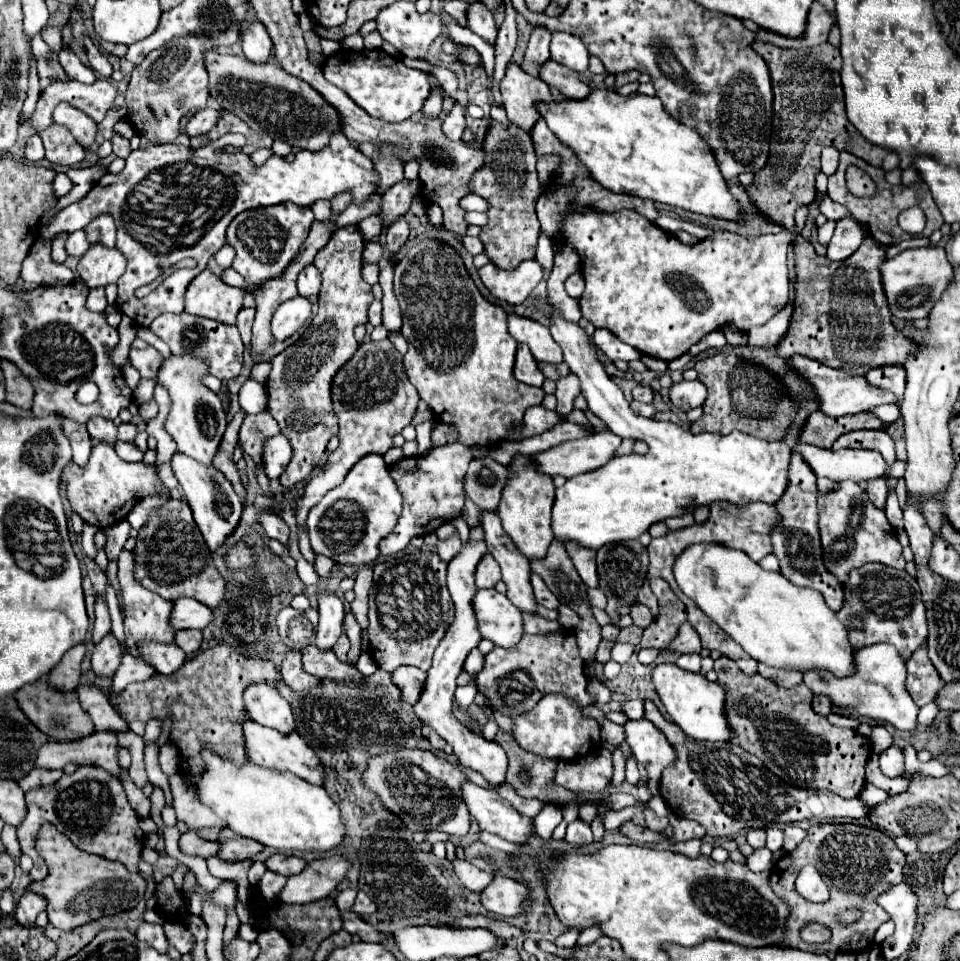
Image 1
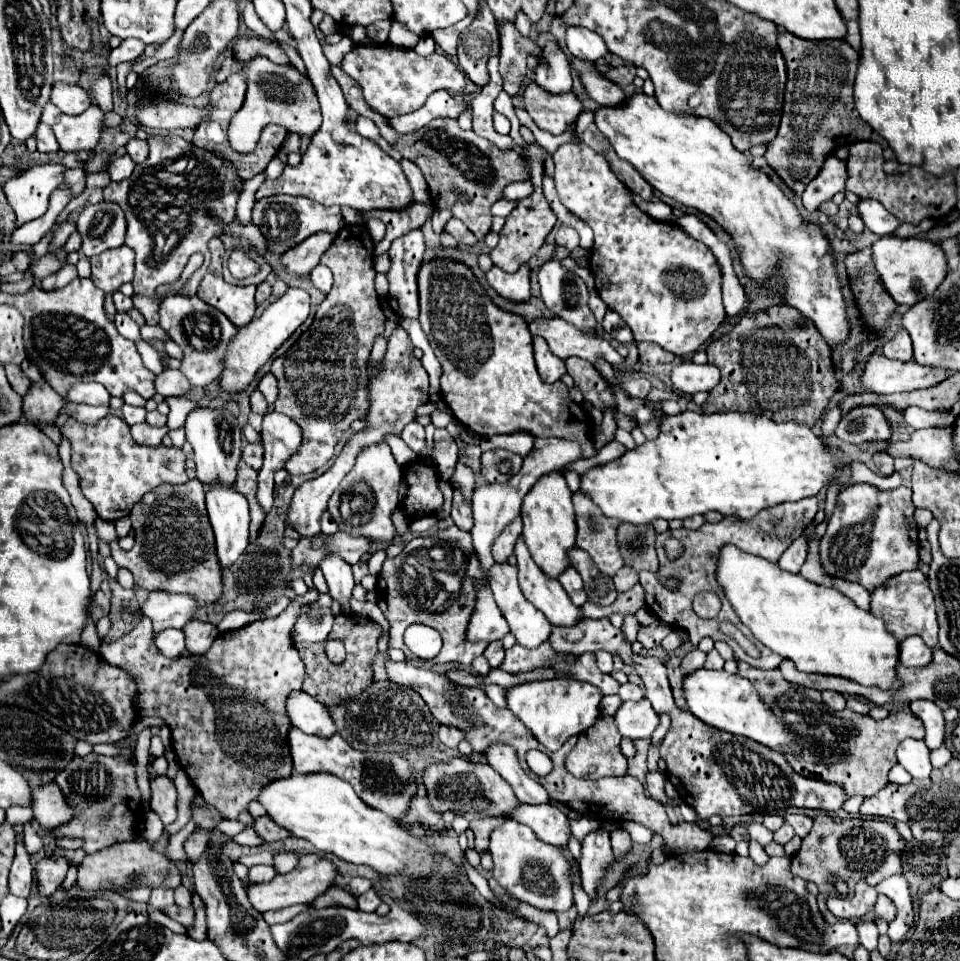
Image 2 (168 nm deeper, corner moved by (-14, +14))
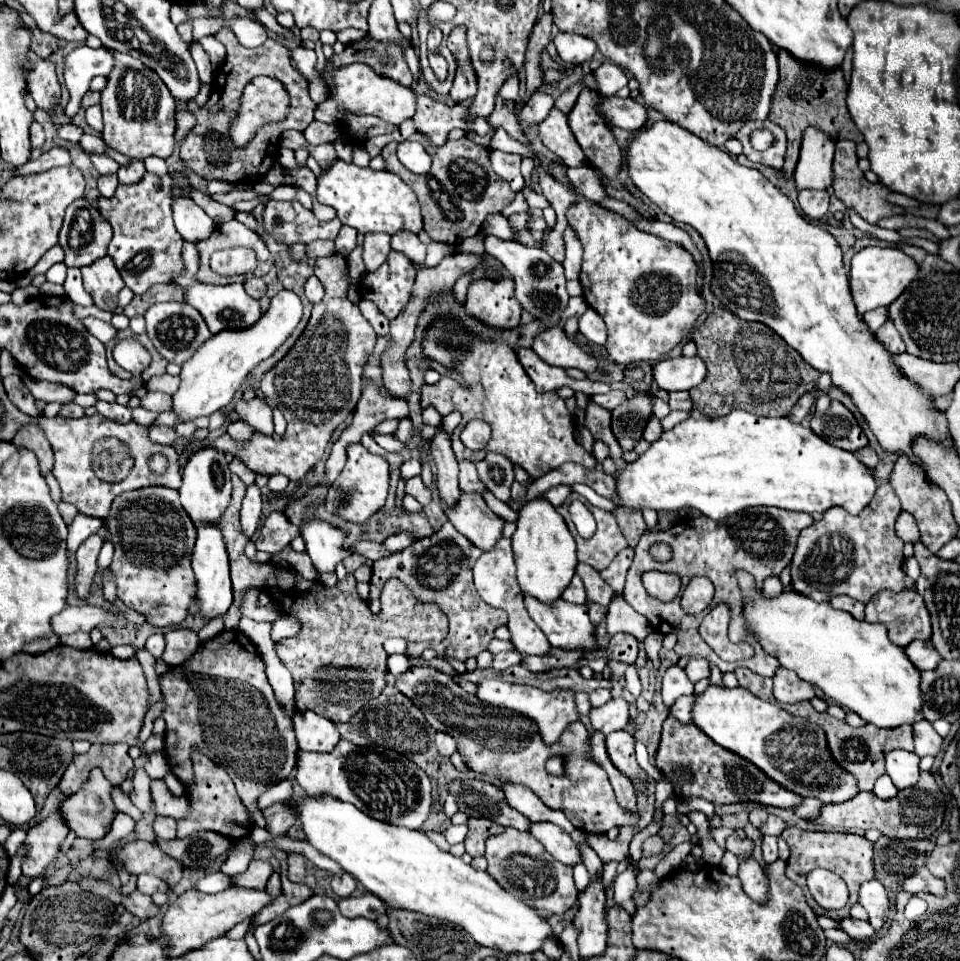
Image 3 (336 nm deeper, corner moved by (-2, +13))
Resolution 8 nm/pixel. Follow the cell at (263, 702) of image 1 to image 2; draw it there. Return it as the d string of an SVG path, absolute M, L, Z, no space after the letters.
M303 690L295 692L287 700L287 716L291 718L291 724L305 734L321 736L321 738L331 738L335 736L335 724L333 718L329 716L327 706L305 694Z

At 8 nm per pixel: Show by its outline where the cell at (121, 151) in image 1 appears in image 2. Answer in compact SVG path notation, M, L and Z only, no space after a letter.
M131 138L129 144L125 146L125 150L127 150L127 154L131 156L131 160L133 160L135 164L141 164L143 158L147 158L147 154L149 154L147 142L143 142L143 140L139 140L139 138Z

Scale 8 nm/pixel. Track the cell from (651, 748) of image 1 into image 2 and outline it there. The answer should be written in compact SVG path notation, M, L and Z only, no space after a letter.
M647 700L623 702L613 716L619 732L631 740L651 736L659 724L659 716Z

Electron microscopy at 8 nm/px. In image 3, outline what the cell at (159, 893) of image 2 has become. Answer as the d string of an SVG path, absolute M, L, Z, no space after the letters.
M139 875L137 889L141 893L145 893L145 895L153 895L157 891L167 891L167 885L159 877L155 877L155 875Z

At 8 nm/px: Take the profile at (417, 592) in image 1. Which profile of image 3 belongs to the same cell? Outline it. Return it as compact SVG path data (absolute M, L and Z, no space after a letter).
M445 523L439 531L435 531L431 537L417 539L407 549L397 551L395 555L381 557L373 563L373 577L369 581L371 593L367 599L367 605L373 613L379 611L379 593L387 579L399 579L417 601L421 603L435 603L439 609L449 617L449 635L441 643L413 643L407 641L407 657L409 659L421 659L423 649L433 649L437 653L437 659L457 659L465 661L469 657L477 657L481 651L487 649L489 641L493 639L493 631L497 625L507 623L507 613L497 611L495 607L487 605L475 585L473 585L473 565L479 557L479 551L475 545L461 535L451 523Z

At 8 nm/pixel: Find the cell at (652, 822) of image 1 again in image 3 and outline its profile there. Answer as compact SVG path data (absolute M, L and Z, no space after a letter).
M615 731L605 737L607 753L613 765L629 779L645 779L647 771L635 761L635 739L627 731Z

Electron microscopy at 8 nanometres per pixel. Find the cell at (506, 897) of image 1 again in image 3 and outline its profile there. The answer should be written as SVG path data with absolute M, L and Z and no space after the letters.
M507 827L499 835L491 835L487 839L485 859L489 863L487 873L511 895L523 899L529 907L561 915L571 909L577 901L577 887L573 883L573 871L569 865L553 859L545 847L533 839L527 831L517 831Z

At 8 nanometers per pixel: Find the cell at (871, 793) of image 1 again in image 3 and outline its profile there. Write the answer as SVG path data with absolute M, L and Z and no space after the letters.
M805 798L799 805L793 807L794 813L804 819L814 819L820 814L821 808L824 806L817 798Z

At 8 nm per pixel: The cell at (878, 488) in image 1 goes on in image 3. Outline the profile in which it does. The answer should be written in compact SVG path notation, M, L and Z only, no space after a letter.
M863 447L863 449L859 449L859 451L855 451L855 455L859 457L859 461L863 463L863 465L867 465L869 469L873 469L875 465L877 465L877 453L871 449L871 447Z

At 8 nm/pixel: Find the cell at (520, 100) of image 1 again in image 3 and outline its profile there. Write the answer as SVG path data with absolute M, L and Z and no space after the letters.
M553 107L547 119L537 125L537 133L543 145L553 151L567 167L585 165L585 155L569 129L567 115L561 109Z

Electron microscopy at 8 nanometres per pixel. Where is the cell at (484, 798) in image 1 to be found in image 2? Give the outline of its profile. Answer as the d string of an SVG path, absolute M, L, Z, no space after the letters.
M521 804L507 818L529 826L543 842L547 842L551 846L563 848L569 844L569 836L571 836L569 818L559 806L553 806L553 804L543 804L543 806Z

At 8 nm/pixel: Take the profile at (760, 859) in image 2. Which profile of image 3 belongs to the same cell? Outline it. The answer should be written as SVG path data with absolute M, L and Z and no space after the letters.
M753 857L741 861L737 877L741 879L743 889L751 899L755 899L759 903L763 903L767 899L767 879L763 875L763 867Z

